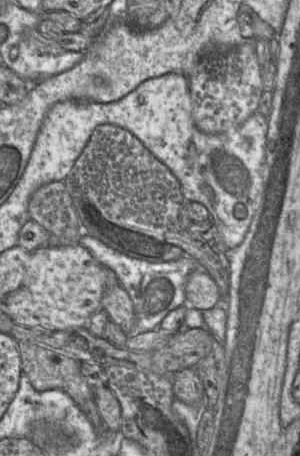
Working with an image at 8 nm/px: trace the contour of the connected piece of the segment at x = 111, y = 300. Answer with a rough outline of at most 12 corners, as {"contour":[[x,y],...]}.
{"contour":[[120,284],[105,291],[102,308],[123,332],[135,323],[133,303]]}

